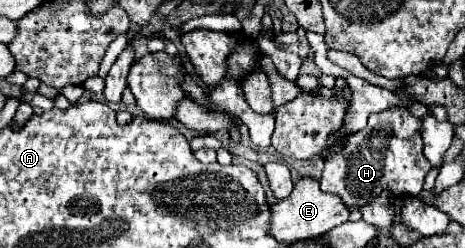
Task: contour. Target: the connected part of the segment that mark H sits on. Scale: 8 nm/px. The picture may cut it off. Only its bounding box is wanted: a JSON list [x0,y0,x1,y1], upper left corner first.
[319,108,431,208]

